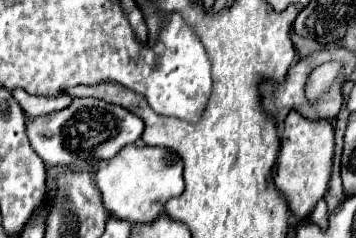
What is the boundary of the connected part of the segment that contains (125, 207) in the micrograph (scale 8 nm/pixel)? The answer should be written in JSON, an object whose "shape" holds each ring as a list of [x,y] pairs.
{"shape":[[[125,146],[125,150],[119,150],[115,158],[97,162],[97,168],[93,172],[95,186],[101,192],[105,208],[129,222],[151,222],[157,218],[165,206],[165,202],[173,196],[179,196],[185,190],[183,182],[183,162],[179,154],[175,154],[169,148],[153,148],[153,146]]]}

